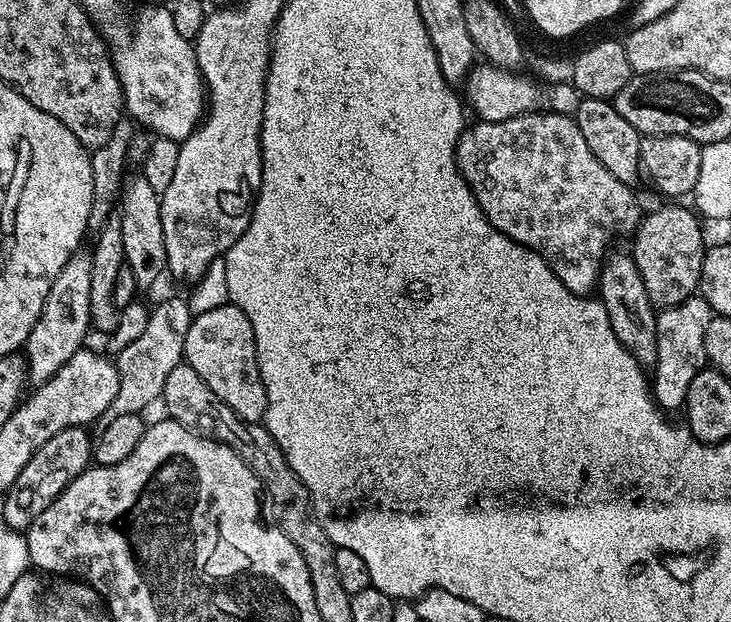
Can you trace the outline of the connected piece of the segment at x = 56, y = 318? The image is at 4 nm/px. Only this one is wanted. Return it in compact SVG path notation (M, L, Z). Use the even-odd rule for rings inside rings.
M78 250L68 259L66 266L58 270L58 278L50 286L50 294L46 294L46 302L42 306L42 314L34 322L24 343L22 352L26 357L28 380L33 385L45 384L74 354L85 347L84 340L92 328L90 318L90 262L92 253L88 250Z

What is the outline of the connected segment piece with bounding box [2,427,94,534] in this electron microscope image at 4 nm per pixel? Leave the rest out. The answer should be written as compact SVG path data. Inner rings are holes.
M83 427L67 428L62 430L62 434L54 434L54 438L50 438L50 442L46 442L46 446L37 450L34 458L30 458L30 462L22 466L22 474L18 474L18 478L8 487L3 497L5 500L2 519L14 531L27 533L38 514L49 508L66 490L66 486L74 482L74 478L82 475L93 463L94 440L91 435L88 437L88 432L89 429Z

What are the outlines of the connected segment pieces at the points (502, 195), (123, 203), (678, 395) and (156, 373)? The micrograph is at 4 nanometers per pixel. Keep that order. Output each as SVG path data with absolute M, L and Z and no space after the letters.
M537 110L529 112L527 116L515 116L502 122L486 120L476 122L473 128L472 125L465 127L459 142L456 143L456 165L464 176L465 182L470 186L478 206L486 214L489 222L514 242L518 242L522 246L526 246L538 253L550 266L550 270L554 270L554 274L558 274L558 278L562 282L562 286L566 286L566 290L570 290L579 296L587 296L597 287L600 270L604 267L606 259L604 247L607 246L608 239L612 236L612 231L628 232L628 234L635 233L642 219L642 211L640 212L640 204L636 201L635 194L632 193L635 191L629 185L618 182L618 178L614 178L614 174L610 174L610 170L606 170L606 166L602 166L602 162L598 162L598 158L594 158L594 154L590 154L590 146L586 146L586 138L582 138L582 130L578 130L576 121L572 116L563 116L551 110L545 111L545 116L542 113L543 111Z
M142 174L129 175L123 181L118 203L118 215L122 222L122 250L124 263L134 270L134 282L137 289L152 288L160 275L165 275L168 267L166 258L166 234L162 234L162 210L160 209L161 193L146 182Z
M699 294L686 298L686 302L678 306L665 308L657 315L658 358L650 376L650 387L661 409L683 409L686 402L686 390L690 390L690 382L694 382L694 374L698 374L706 367L707 354L704 337L706 326L709 325L713 315L712 307Z
M164 300L149 314L144 329L121 350L120 357L115 357L114 363L120 375L118 394L114 394L114 402L110 402L108 409L100 416L100 428L110 426L110 422L122 414L143 413L144 408L161 399L170 370L184 360L184 343L193 315L194 309L184 300Z

